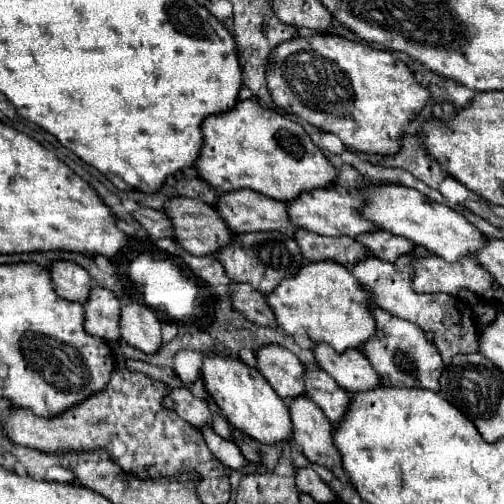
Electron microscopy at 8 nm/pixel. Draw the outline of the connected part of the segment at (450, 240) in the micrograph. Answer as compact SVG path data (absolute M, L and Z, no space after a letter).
M375 184L373 188L361 192L361 196L367 202L367 206L363 208L363 216L373 220L381 230L411 238L417 246L425 246L427 250L435 252L447 262L457 262L461 258L467 258L479 252L487 242L485 234L479 228L475 228L469 220L465 220L463 214L455 212L445 204L431 202L413 188L405 188L397 184Z

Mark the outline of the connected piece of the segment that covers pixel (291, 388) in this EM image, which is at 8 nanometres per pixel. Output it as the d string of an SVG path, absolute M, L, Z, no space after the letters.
M263 346L257 352L257 370L273 384L275 392L283 400L295 400L305 396L303 374L305 366L301 360L283 346Z

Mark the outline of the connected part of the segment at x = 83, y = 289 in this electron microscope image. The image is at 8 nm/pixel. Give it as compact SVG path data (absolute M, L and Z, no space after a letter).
M53 262L51 278L55 282L55 290L59 292L59 296L69 302L83 304L83 300L89 298L93 288L93 278L75 262Z

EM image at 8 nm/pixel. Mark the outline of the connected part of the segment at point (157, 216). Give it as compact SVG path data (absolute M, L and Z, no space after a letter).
M139 208L135 214L137 222L149 232L149 236L153 240L159 238L175 238L173 236L173 222L169 220L169 216L163 210L151 210L151 208Z

